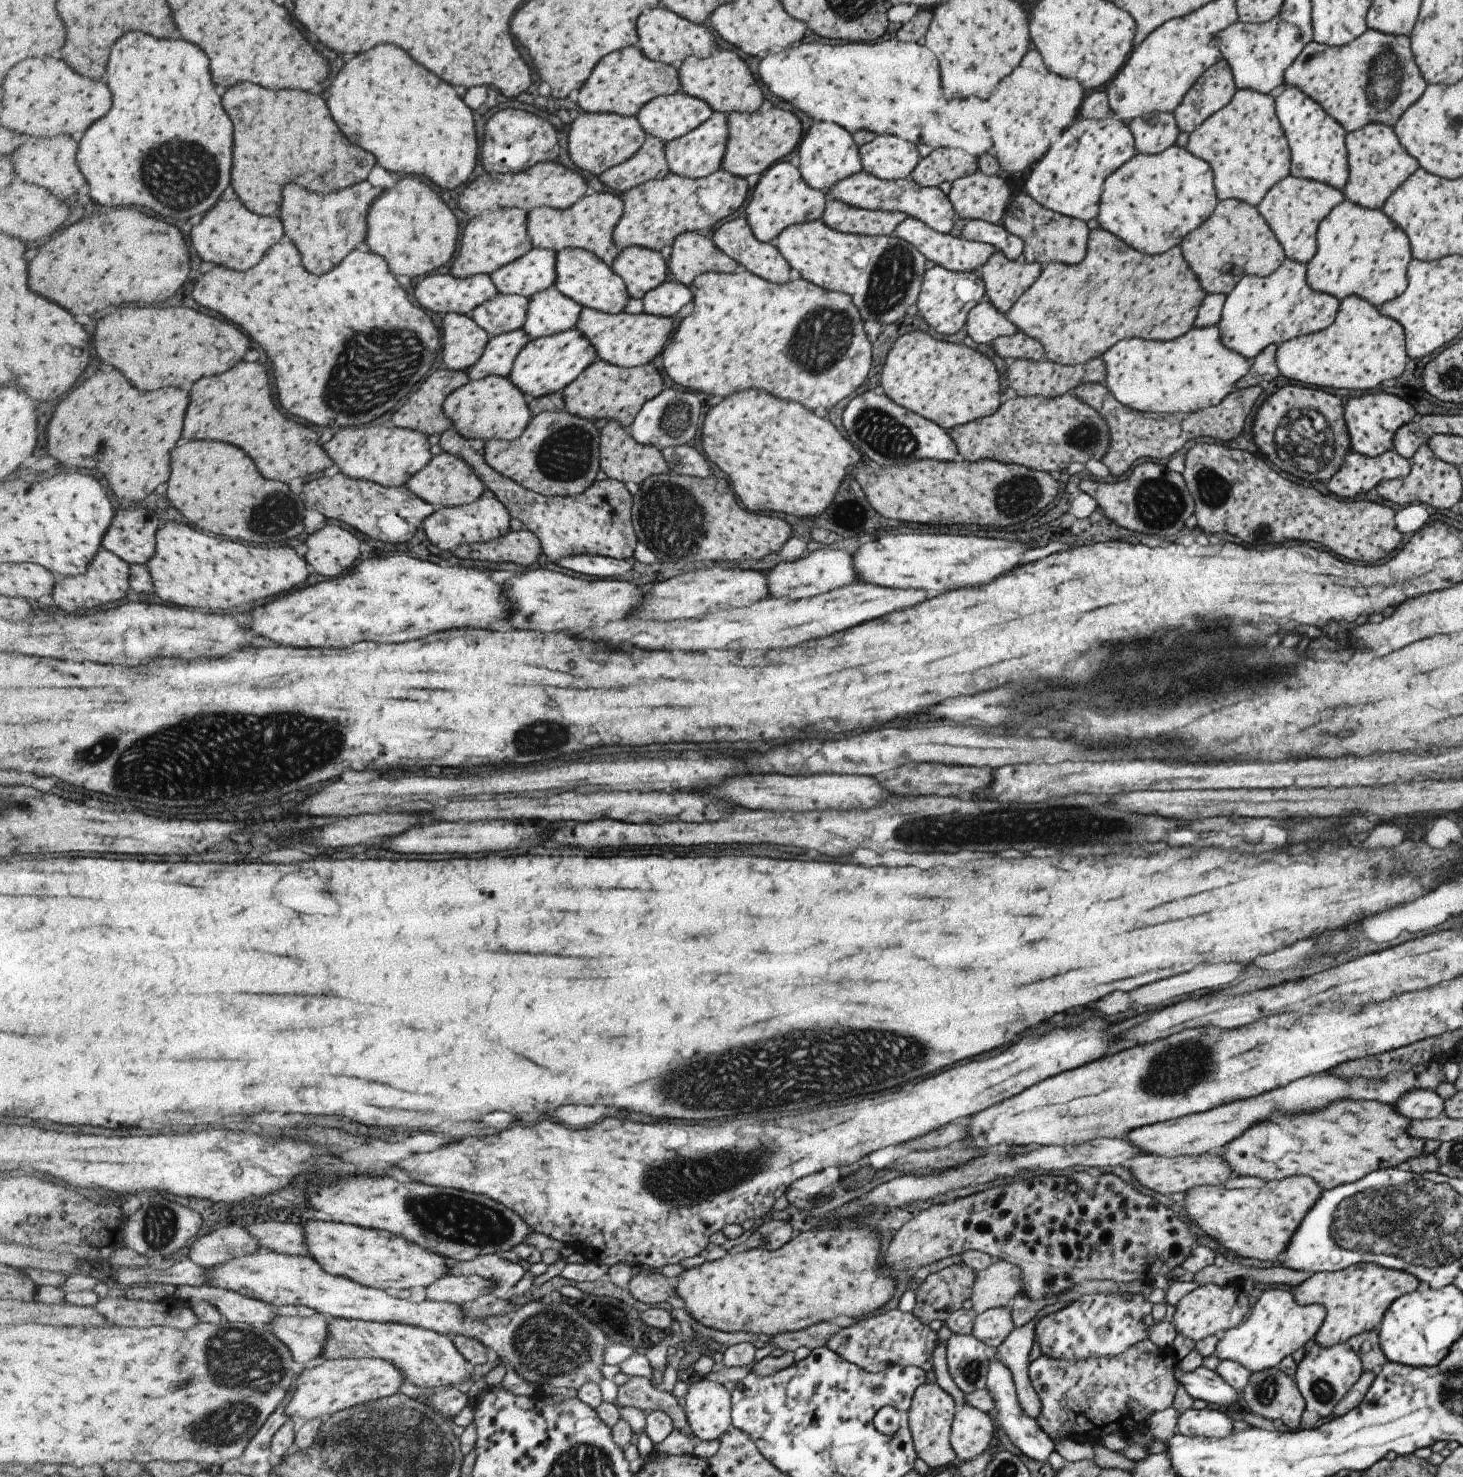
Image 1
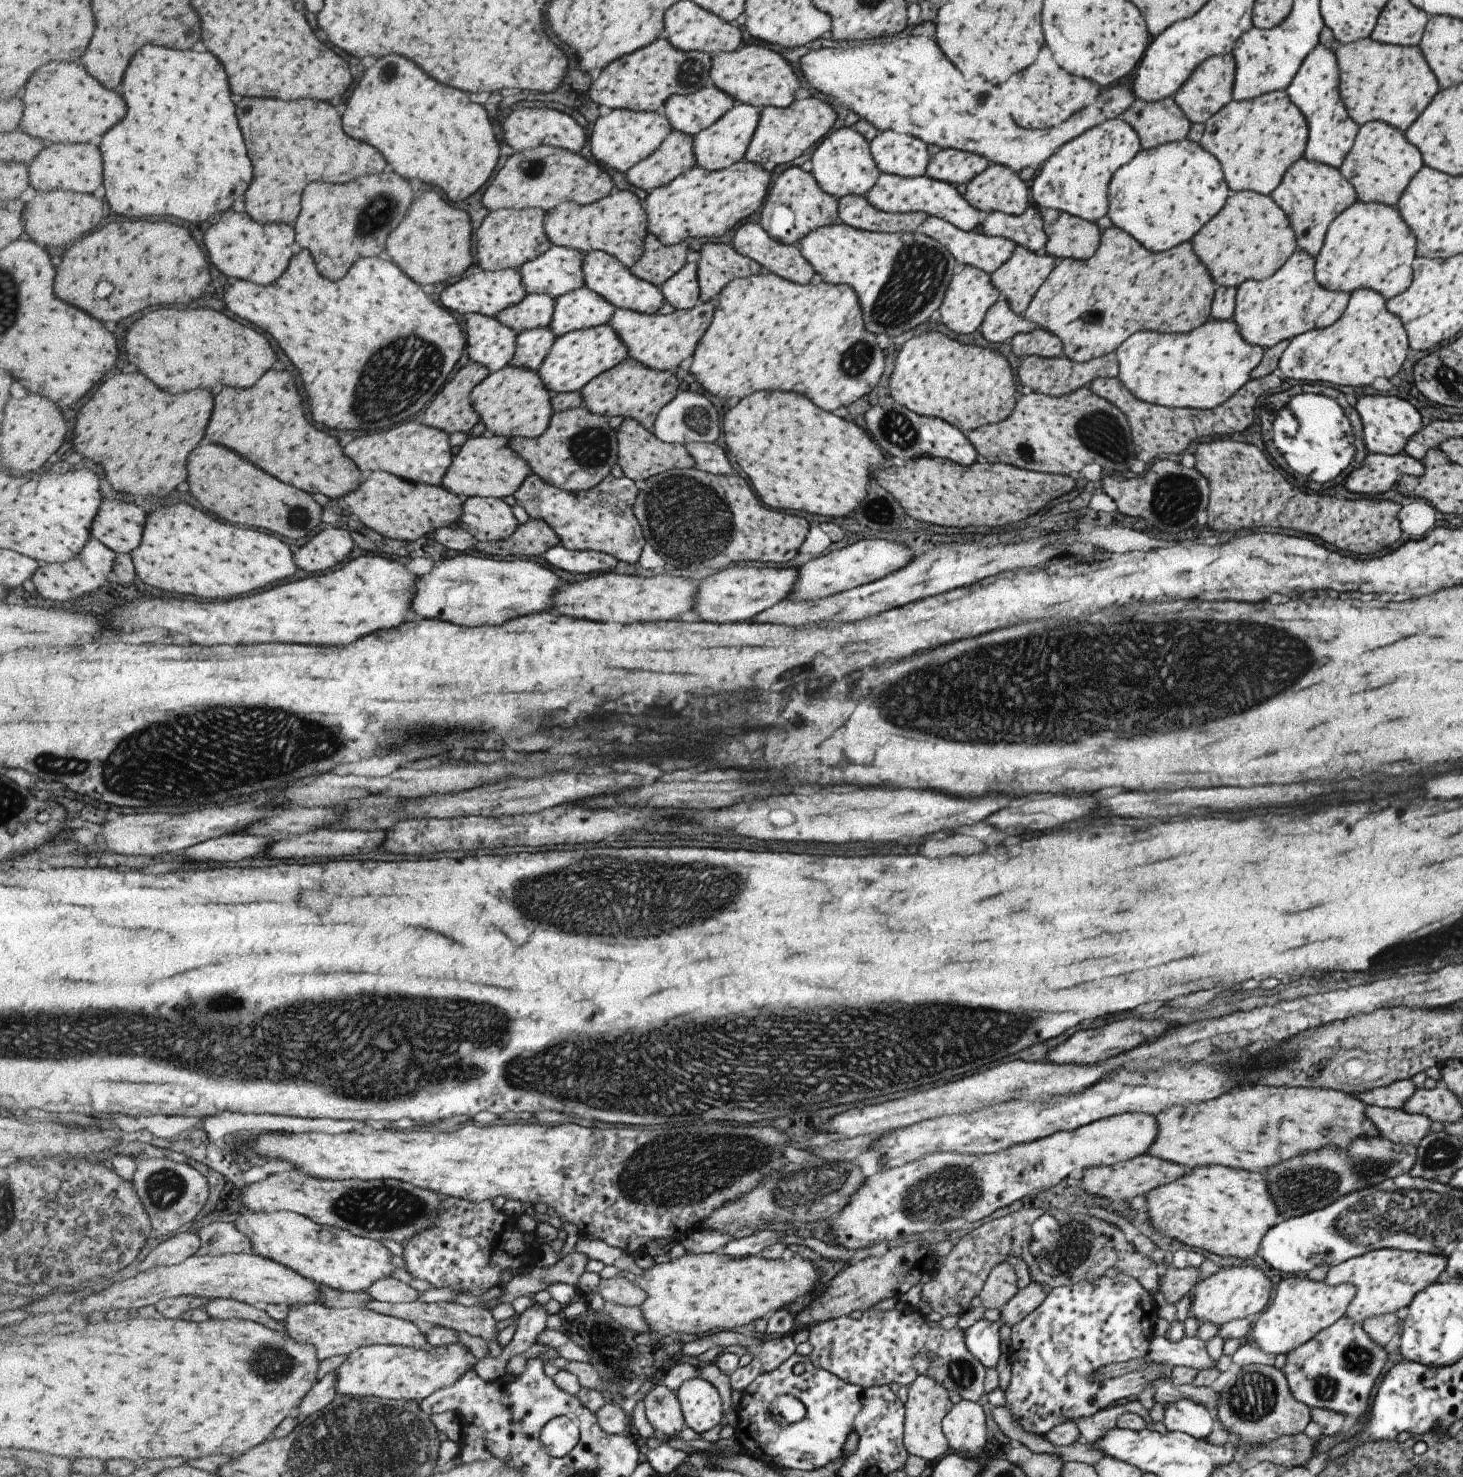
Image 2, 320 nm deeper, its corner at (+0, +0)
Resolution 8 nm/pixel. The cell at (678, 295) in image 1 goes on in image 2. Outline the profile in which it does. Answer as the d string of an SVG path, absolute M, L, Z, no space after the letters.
M698 262L686 263L681 271L662 284L662 291L675 309L691 310L701 304Z

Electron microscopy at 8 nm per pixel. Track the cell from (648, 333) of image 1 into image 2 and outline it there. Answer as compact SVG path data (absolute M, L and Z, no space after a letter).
M717 298L691 310L676 309L668 315L618 309L610 323L630 348L630 358L658 371L670 371L696 353L703 336L713 324L713 316L719 305L720 300Z

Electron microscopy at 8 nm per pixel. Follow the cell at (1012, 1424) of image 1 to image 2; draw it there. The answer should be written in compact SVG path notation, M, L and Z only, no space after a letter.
M980 1319L963 1330L964 1341L971 1356L985 1368L995 1367L999 1358L999 1321Z

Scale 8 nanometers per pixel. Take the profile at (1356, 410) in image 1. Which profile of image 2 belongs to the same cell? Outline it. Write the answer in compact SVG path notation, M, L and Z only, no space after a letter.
M1381 394L1365 395L1356 400L1354 405L1362 422L1362 433L1367 453L1379 453L1382 455L1396 455L1403 453L1405 443L1418 430L1423 428L1419 412L1407 400Z

